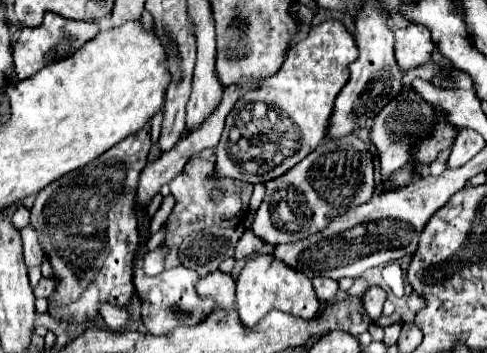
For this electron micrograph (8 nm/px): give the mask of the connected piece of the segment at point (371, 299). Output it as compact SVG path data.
M372 285L362 293L362 299L364 299L364 307L366 307L368 315L372 319L378 319L382 315L382 305L386 301L386 291L378 285Z

